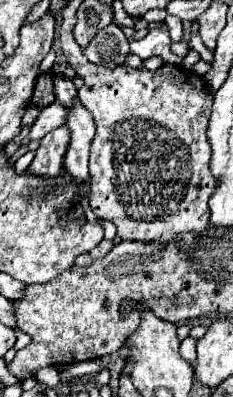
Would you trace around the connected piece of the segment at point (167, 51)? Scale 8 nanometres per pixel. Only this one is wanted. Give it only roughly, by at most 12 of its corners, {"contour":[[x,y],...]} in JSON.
{"contour":[[167,23],[151,29],[131,51],[141,59],[161,57],[163,63],[181,65],[171,51]]}

